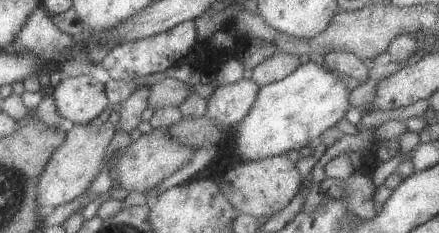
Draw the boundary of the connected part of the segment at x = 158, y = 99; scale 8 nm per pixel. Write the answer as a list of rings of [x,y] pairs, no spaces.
[[[168,77],[151,87],[148,106],[181,107],[194,94],[194,85]]]

